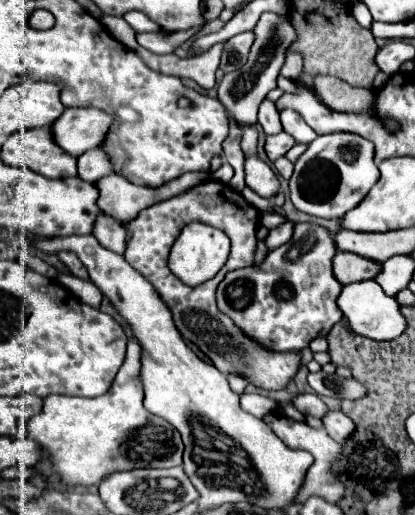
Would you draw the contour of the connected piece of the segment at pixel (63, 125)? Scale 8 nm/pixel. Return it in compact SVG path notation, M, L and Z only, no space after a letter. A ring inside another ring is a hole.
M68 108L52 124L52 132L60 148L72 156L80 156L104 144L110 126L112 118L106 112L98 112L96 108Z

